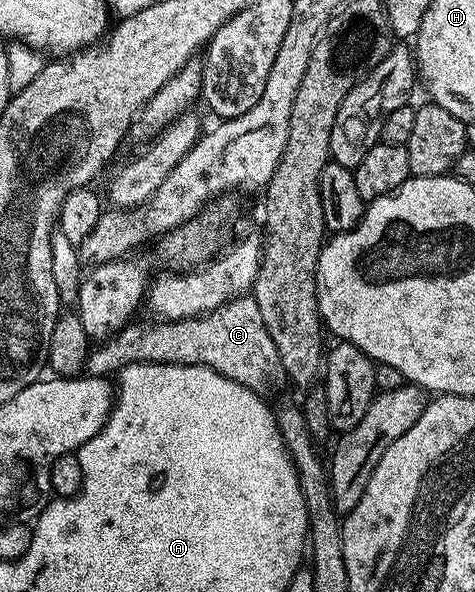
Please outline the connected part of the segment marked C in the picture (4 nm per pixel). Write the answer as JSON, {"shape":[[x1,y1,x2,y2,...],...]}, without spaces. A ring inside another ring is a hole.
{"shape":[[251,294,241,295,226,305,214,309,209,315,199,315,197,319,178,321,131,322,123,327,115,337,93,346,88,352,84,371,89,375,115,376,123,367,135,363,185,363,209,367,238,385,268,397,271,391,288,383,282,357,274,349,274,340,262,322,258,301]]}

